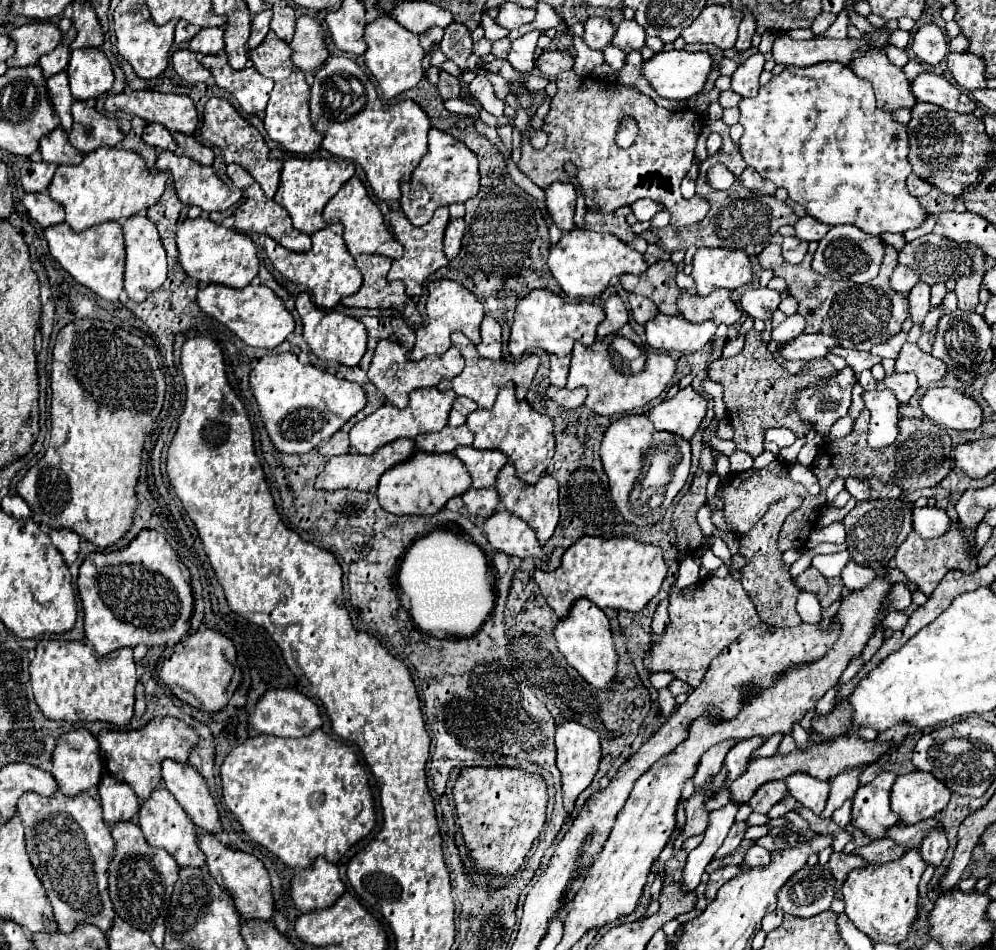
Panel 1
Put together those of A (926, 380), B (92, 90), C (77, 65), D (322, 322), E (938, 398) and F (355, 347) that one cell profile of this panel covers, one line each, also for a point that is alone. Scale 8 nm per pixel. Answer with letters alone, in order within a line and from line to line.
A
B C
D F
E

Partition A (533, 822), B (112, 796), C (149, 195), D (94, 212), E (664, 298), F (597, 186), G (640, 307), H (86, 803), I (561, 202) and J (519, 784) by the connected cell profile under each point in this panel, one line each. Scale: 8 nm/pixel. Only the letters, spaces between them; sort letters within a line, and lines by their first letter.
A J
B
C D
E
F
G
H
I

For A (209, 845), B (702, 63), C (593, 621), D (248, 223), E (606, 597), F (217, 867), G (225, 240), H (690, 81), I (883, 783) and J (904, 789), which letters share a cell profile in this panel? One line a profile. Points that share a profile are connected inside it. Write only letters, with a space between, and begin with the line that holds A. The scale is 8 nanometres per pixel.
A F
B H
C
D
E
G
I
J

